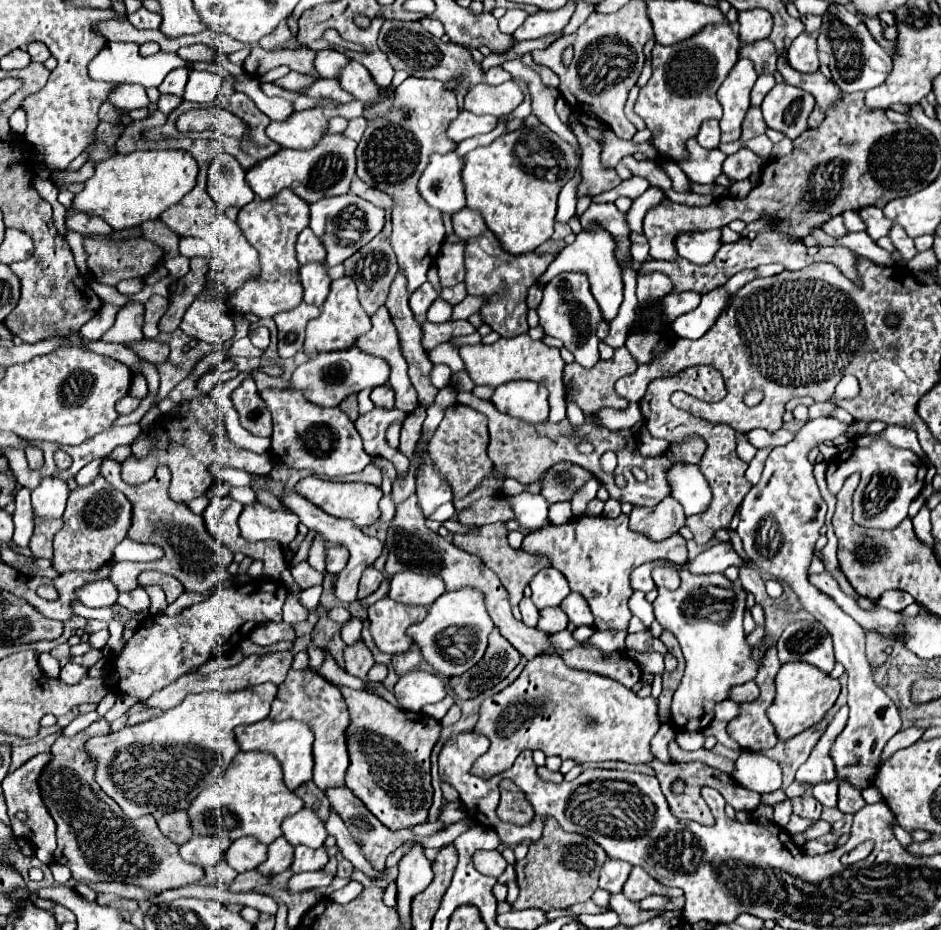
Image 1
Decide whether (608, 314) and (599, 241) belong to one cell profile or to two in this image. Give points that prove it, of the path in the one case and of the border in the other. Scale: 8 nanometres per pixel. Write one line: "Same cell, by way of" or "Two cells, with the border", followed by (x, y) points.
Same cell, by way of (605, 300)

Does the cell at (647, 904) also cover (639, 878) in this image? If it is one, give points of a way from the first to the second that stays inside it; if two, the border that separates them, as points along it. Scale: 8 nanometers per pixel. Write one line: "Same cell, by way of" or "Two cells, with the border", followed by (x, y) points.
Two cells, with the border (639, 902), (641, 902), (646, 897), (653, 895), (665, 896), (670, 899)

